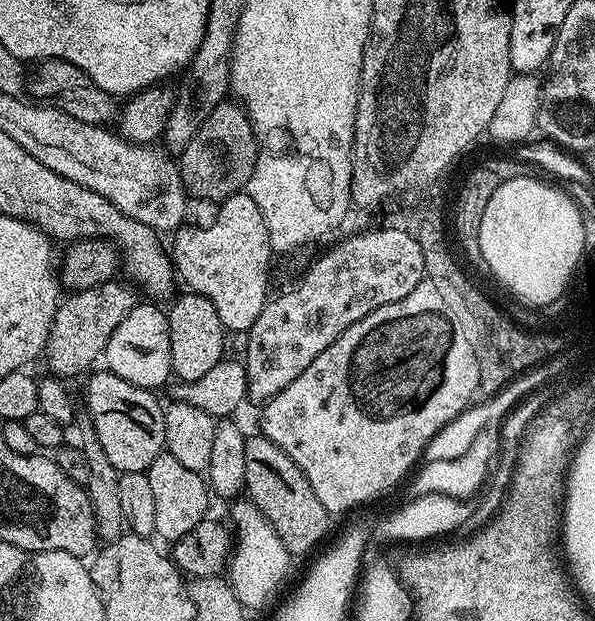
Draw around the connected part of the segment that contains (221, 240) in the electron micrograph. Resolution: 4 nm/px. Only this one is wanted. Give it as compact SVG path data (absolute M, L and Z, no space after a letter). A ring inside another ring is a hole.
M241 191L225 197L219 206L220 214L213 225L192 225L175 230L176 237L170 241L170 256L176 276L184 281L189 290L201 293L203 297L214 303L218 311L218 319L222 319L225 330L231 331L240 325L245 331L258 319L262 307L270 300L268 293L268 272L272 269L274 254L270 243L270 231L266 227L266 219L262 219L262 211L258 211L258 203L254 203L251 192Z

